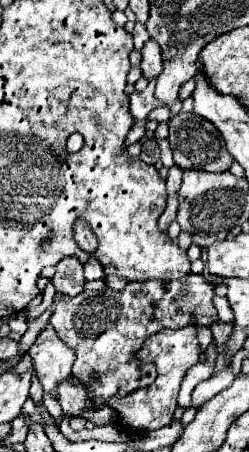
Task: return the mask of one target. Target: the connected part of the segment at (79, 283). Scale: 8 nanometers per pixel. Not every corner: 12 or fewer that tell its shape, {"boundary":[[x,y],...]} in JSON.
{"boundary":[[76,258],[56,264],[56,292],[84,290],[84,266]]}

